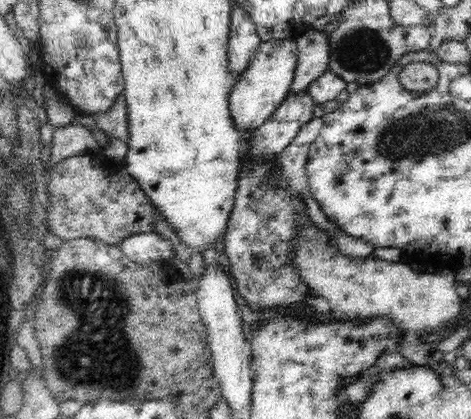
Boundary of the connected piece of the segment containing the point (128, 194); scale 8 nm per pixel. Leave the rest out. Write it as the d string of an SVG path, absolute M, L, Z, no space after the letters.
M90 154L67 157L49 174L47 227L62 240L84 237L117 246L130 235L155 232L155 207L129 174L111 173L99 161L95 165Z

